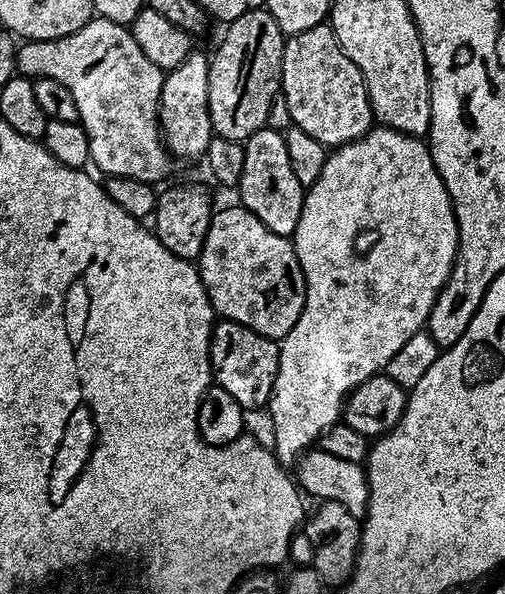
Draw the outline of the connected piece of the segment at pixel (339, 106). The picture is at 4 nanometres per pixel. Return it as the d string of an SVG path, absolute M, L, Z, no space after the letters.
M327 22L287 36L280 78L292 123L310 133L310 137L325 148L335 149L343 143L353 143L372 130L374 120L366 81L358 65L354 65L338 45L338 37Z

